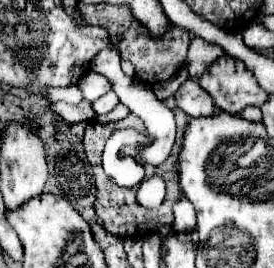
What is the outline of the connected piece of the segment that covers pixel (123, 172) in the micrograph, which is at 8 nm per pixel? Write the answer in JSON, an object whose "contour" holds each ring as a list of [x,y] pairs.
{"contour":[[[128,128],[115,131],[103,149],[103,169],[105,173],[121,187],[133,187],[144,179],[144,167],[137,163],[136,159],[129,155],[120,155],[121,147],[126,144],[148,143],[146,136],[137,130]]]}

